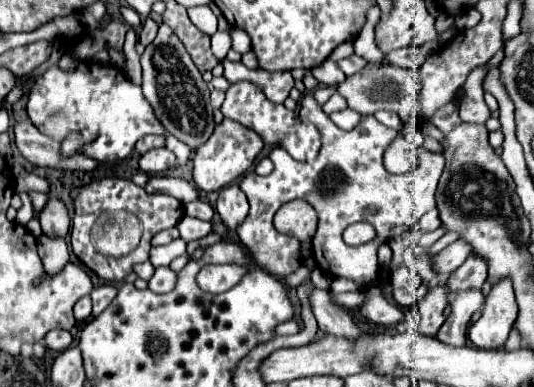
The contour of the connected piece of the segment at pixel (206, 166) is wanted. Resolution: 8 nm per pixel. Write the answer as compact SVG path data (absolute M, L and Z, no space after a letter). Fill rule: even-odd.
M223 119L223 123L215 127L215 133L211 135L211 139L193 157L195 185L205 193L211 193L221 189L223 185L229 185L233 179L243 175L253 165L255 157L261 153L263 147L265 147L263 139L253 129L247 129L245 125L239 125L231 119Z

